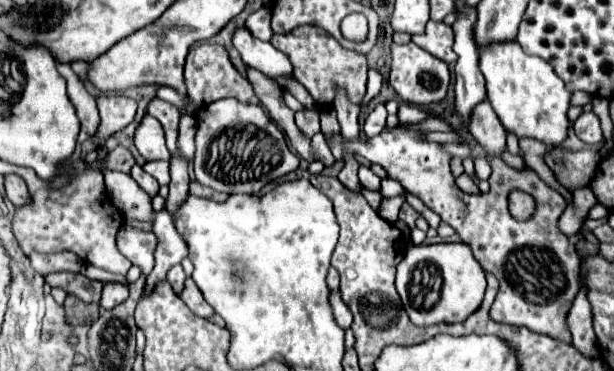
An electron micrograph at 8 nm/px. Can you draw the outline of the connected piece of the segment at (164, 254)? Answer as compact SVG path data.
M164 209L156 213L152 231L158 235L160 245L158 245L158 253L156 253L156 267L152 269L150 277L146 279L146 289L144 289L142 297L150 297L156 289L156 285L166 279L166 273L170 271L170 267L178 265L184 257L188 256L188 246L182 241L182 237L178 237L174 223Z

